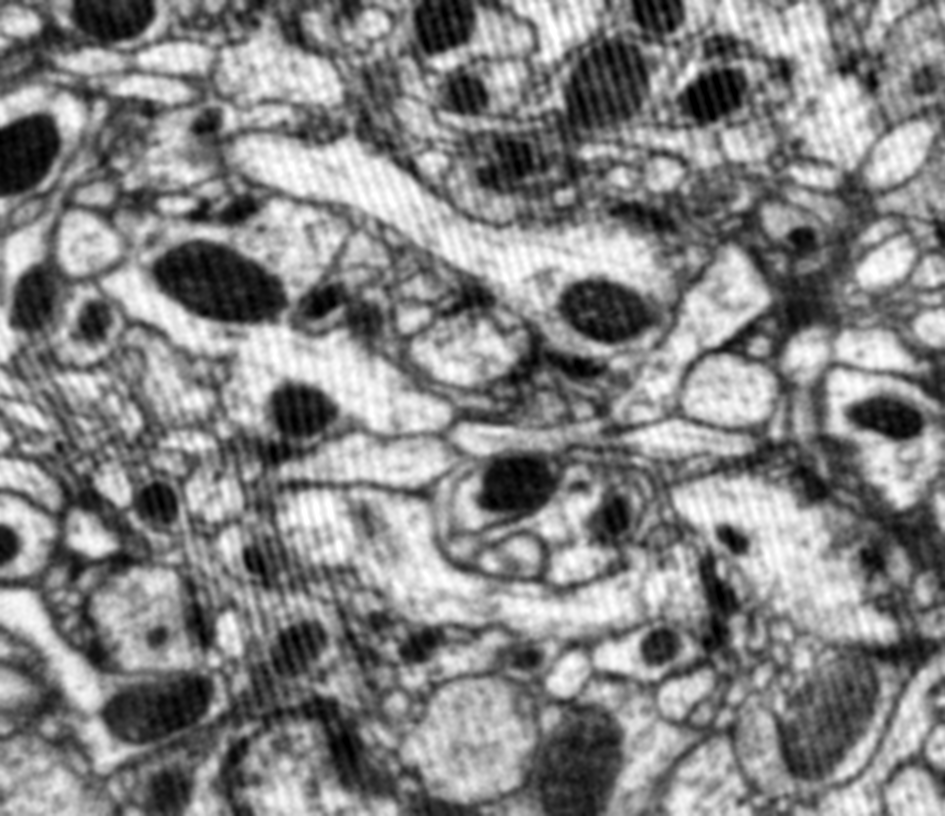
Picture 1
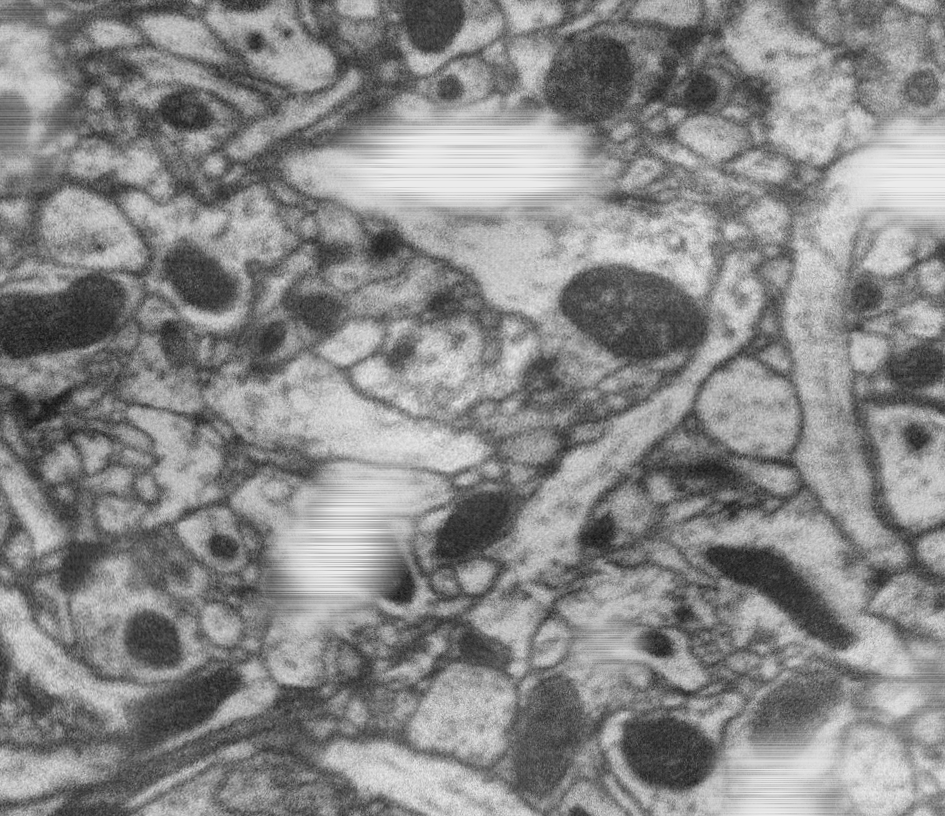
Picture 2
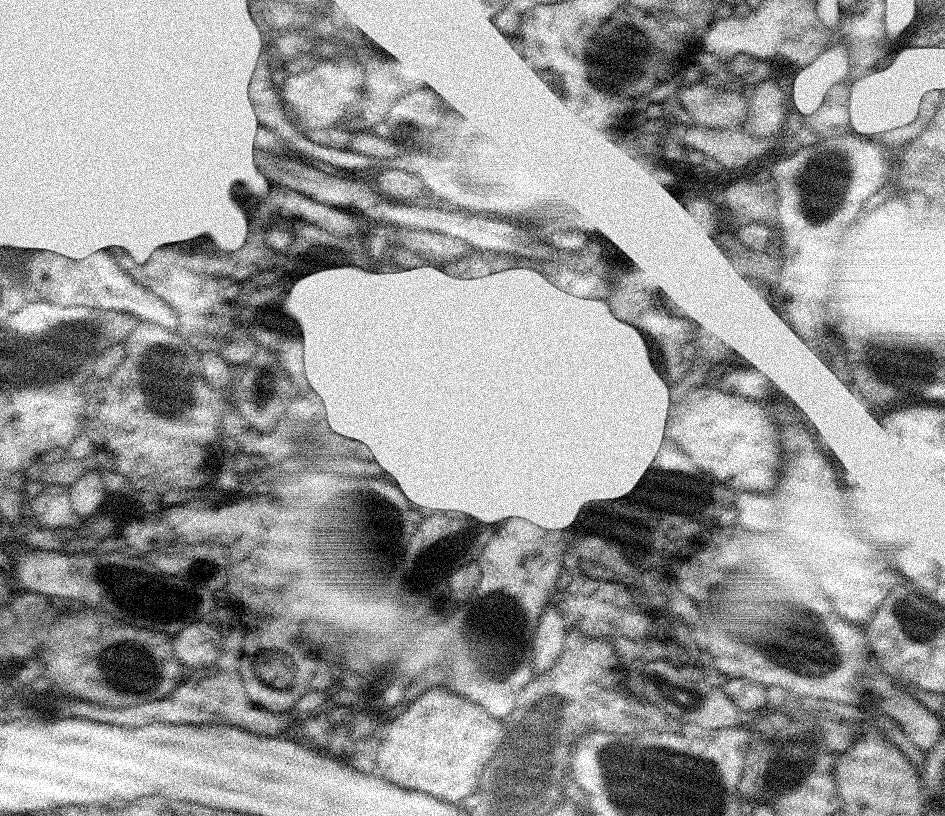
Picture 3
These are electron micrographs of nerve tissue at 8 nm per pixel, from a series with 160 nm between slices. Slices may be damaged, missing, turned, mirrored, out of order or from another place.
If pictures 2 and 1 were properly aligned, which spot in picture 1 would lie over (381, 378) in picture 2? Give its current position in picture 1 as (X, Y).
(409, 359)

